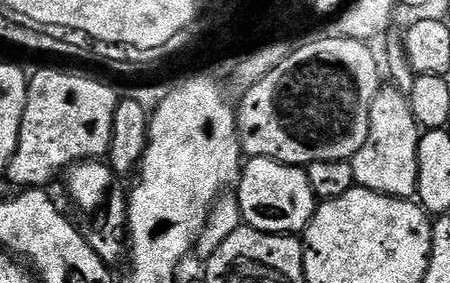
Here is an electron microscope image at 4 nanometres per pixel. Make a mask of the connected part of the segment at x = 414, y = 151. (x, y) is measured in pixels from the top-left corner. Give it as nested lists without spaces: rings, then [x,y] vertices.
[[[382,87],[374,99],[374,107],[370,107],[370,135],[366,135],[362,151],[355,153],[351,159],[357,186],[391,197],[415,198],[421,136],[421,127],[414,119],[407,96],[396,89]]]

